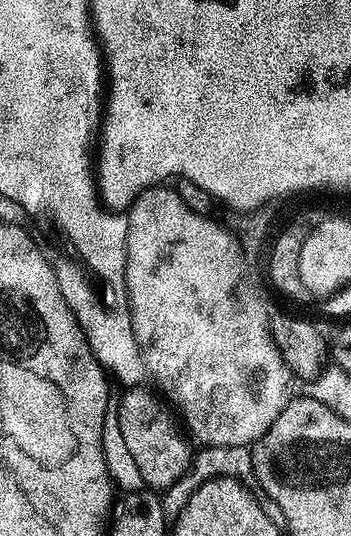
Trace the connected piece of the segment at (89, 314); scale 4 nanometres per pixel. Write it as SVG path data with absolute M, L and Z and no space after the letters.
M63 269L57 270L56 276L62 289L62 297L66 297L66 305L70 305L70 309L75 313L78 325L84 330L84 336L87 337L90 349L96 360L100 362L100 366L114 379L116 377L115 382L125 388L143 384L146 379L144 358L138 341L134 337L131 311L121 309L111 315L110 312L100 308L99 301L91 295L86 284L80 283L78 276Z

